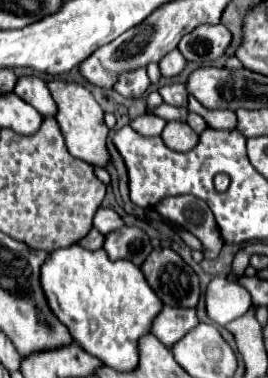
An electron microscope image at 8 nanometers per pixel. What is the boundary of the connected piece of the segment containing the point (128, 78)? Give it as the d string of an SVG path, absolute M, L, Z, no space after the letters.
M137 68L131 72L123 72L115 82L115 92L119 92L125 98L139 98L147 88L151 80L147 76L145 68Z

